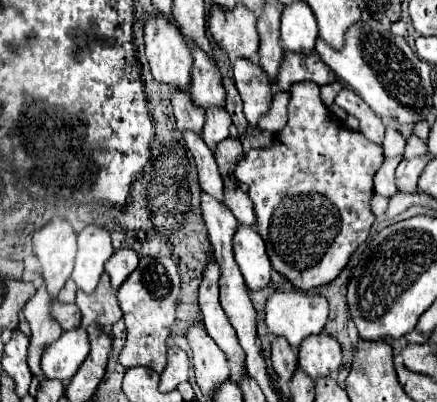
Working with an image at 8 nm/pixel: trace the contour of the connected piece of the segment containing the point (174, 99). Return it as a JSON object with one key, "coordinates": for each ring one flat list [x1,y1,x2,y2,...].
{"coordinates":[[171,92,171,104,173,104,173,112,175,112,175,120,179,130,193,130,197,134,201,134,203,130,203,122,205,122,205,112,203,108,195,108,195,104,191,104,191,94,189,92]]}

